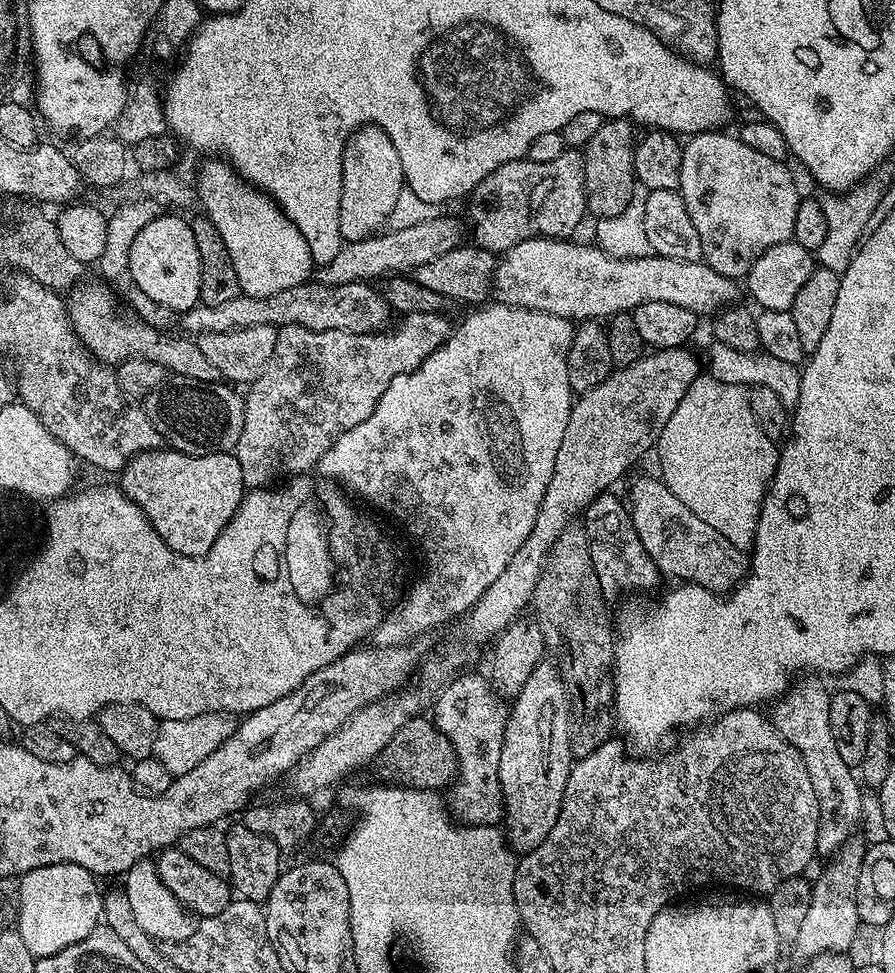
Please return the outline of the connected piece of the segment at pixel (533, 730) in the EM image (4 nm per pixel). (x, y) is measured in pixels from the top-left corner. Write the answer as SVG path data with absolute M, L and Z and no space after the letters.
M541 662L511 701L498 762L504 796L504 836L515 853L532 852L553 830L573 763L571 700L555 665Z

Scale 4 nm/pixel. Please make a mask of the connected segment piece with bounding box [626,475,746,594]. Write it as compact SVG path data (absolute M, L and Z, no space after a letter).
M653 476L638 477L629 486L628 496L626 495L626 503L632 514L634 530L638 532L642 546L646 546L646 554L650 554L650 558L654 558L661 574L665 577L673 576L676 579L673 581L697 584L706 590L721 594L731 592L746 575L745 553L733 546L726 538L722 538L722 534L718 534L718 530L714 530L714 526L702 522L702 518L698 518L698 514L694 514L690 510L690 506L678 502L678 498L674 498L674 494L670 494L663 479Z

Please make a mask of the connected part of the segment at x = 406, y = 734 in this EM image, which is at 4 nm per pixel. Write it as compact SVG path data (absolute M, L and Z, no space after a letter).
M424 714L408 720L397 730L394 738L386 742L378 757L379 764L393 785L405 788L447 789L456 775L456 755L454 746L450 746L450 738L446 738L446 734L442 734L442 730L438 730Z

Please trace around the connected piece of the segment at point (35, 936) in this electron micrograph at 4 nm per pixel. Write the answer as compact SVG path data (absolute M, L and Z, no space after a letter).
M51 864L50 866L42 866L35 868L29 872L25 872L23 876L19 877L18 884L20 884L20 908L18 904L18 915L14 920L14 927L20 933L22 942L26 942L26 947L30 949L30 954L34 957L49 956L50 954L58 954L58 950L66 950L66 946L74 946L74 942L82 942L82 938L86 938L95 928L101 927L102 913L104 911L104 897L102 895L102 888L99 888L97 877L93 876L90 870L86 870L82 866L74 866L73 864Z

